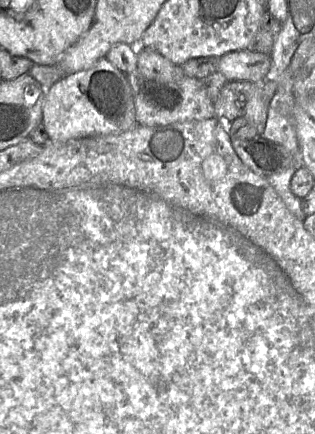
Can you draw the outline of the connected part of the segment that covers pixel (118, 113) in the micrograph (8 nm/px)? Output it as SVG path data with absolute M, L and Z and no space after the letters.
M106 58L93 67L64 76L45 92L42 124L49 142L119 134L137 126L133 91L127 75Z

